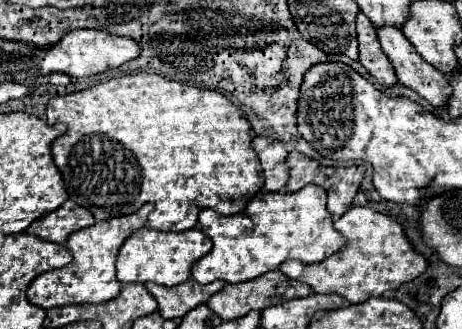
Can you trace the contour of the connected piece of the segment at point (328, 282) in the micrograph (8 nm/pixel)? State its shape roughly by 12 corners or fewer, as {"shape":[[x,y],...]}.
{"shape":[[369,207],[333,223],[347,239],[289,279],[349,303],[381,297],[427,267],[401,225]]}

